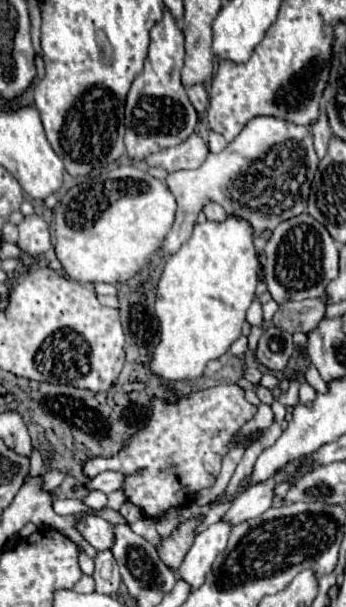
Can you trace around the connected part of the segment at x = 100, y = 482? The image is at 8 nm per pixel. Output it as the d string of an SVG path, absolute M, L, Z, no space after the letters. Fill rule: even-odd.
M103 471L103 473L99 473L87 487L89 489L99 489L99 491L103 491L103 493L113 493L115 489L119 489L119 487L123 487L123 481L125 481L127 477L123 477L123 473L119 473L119 471Z

